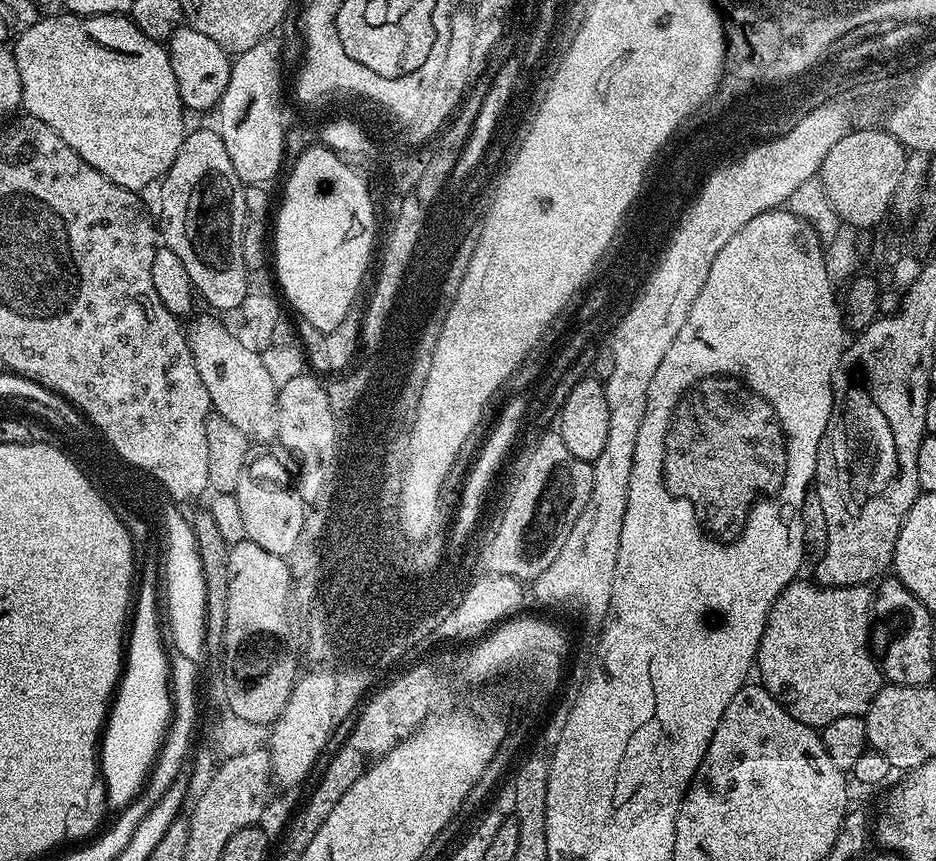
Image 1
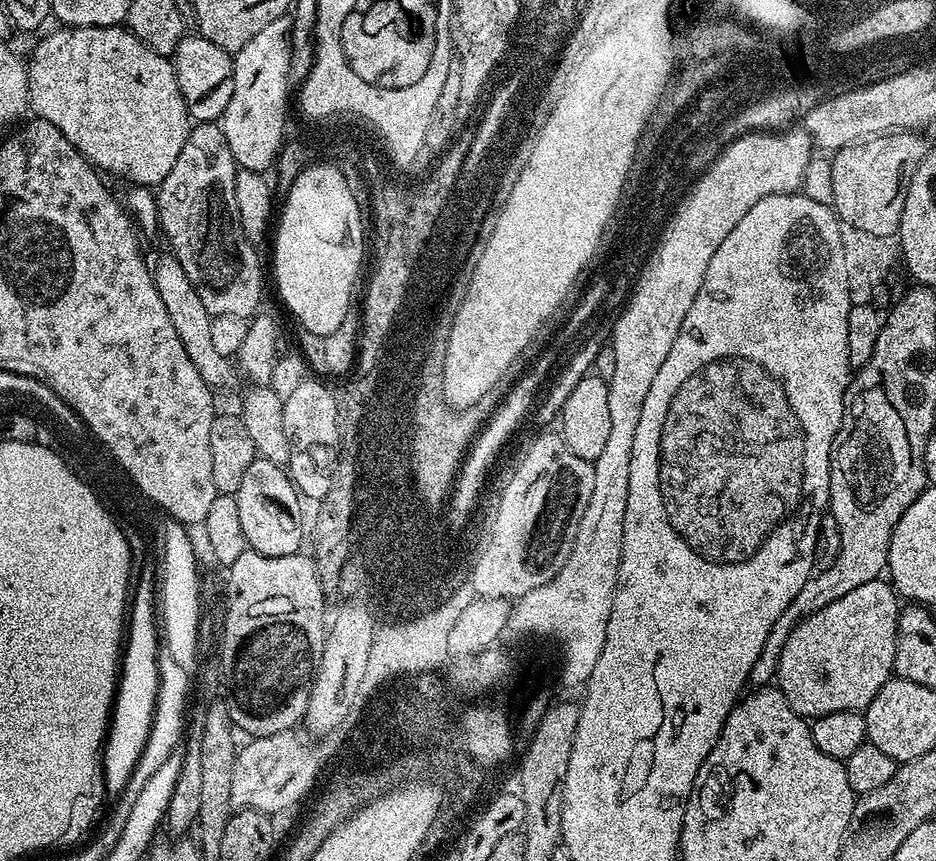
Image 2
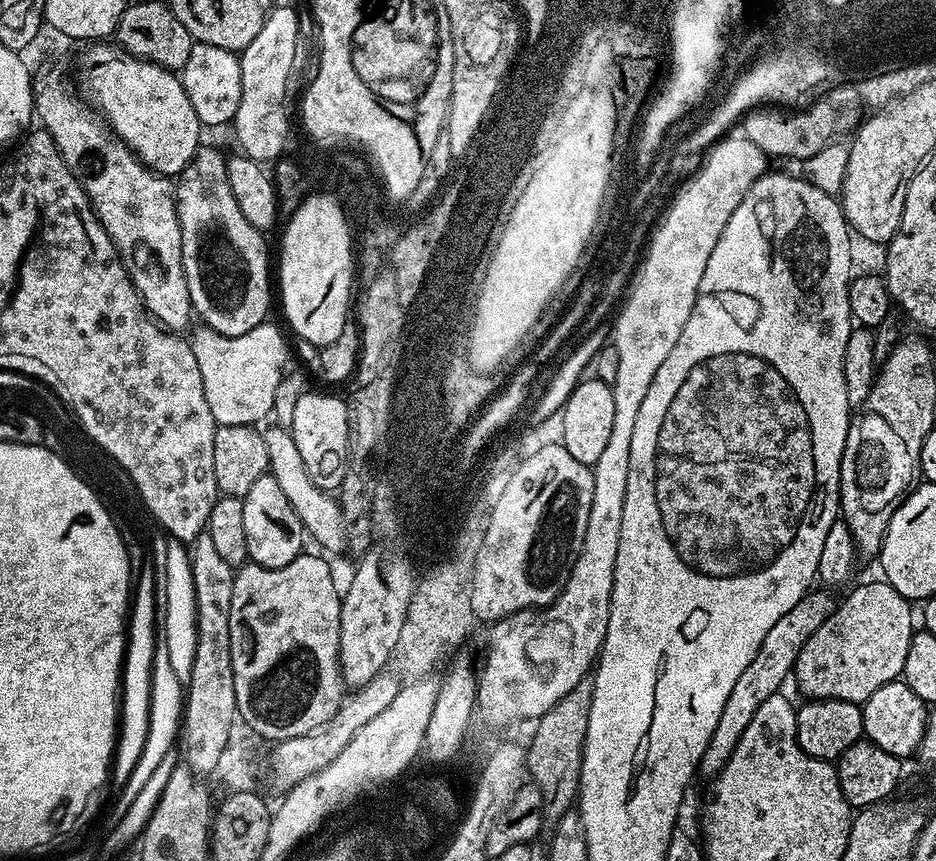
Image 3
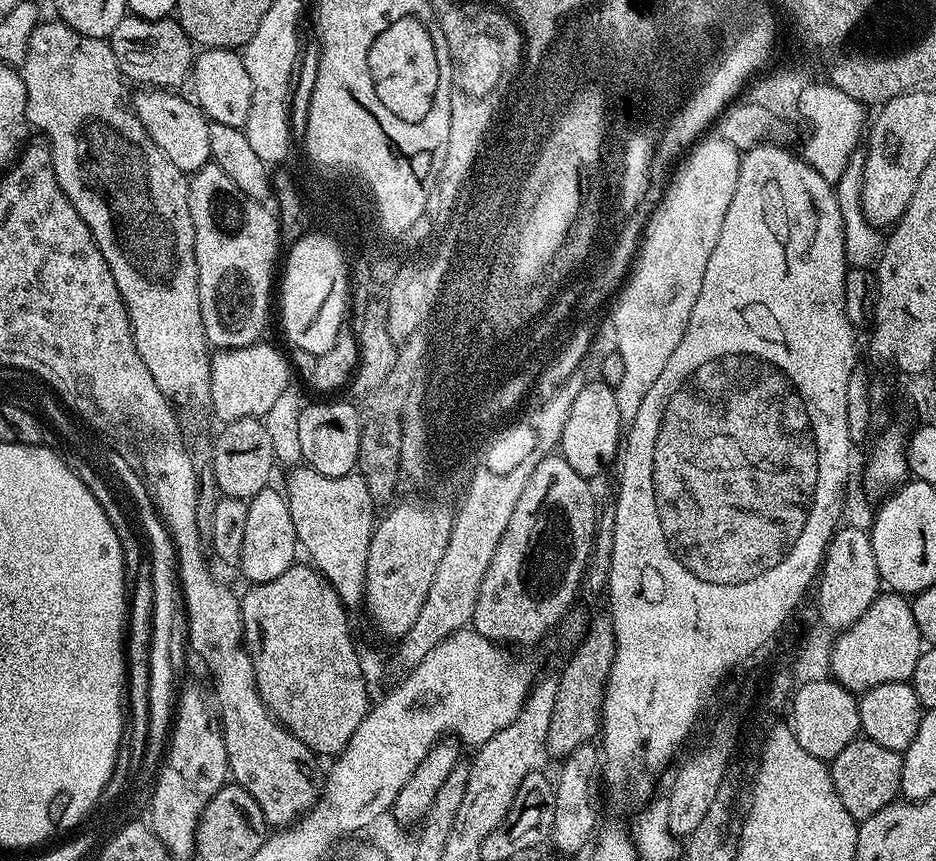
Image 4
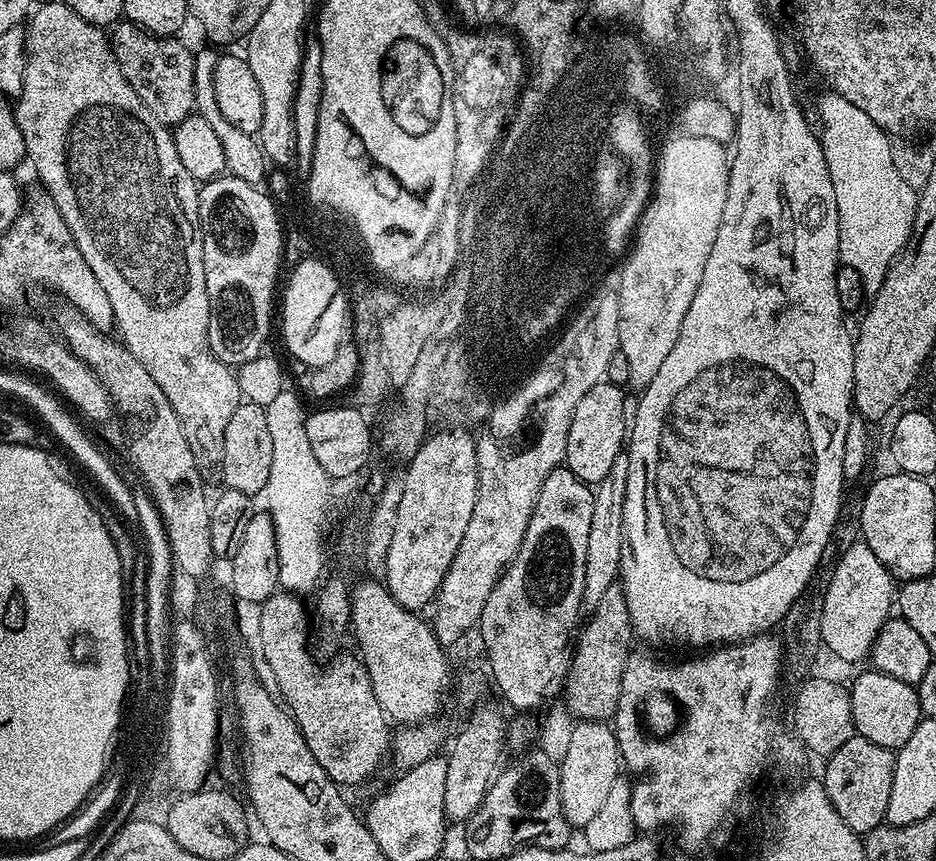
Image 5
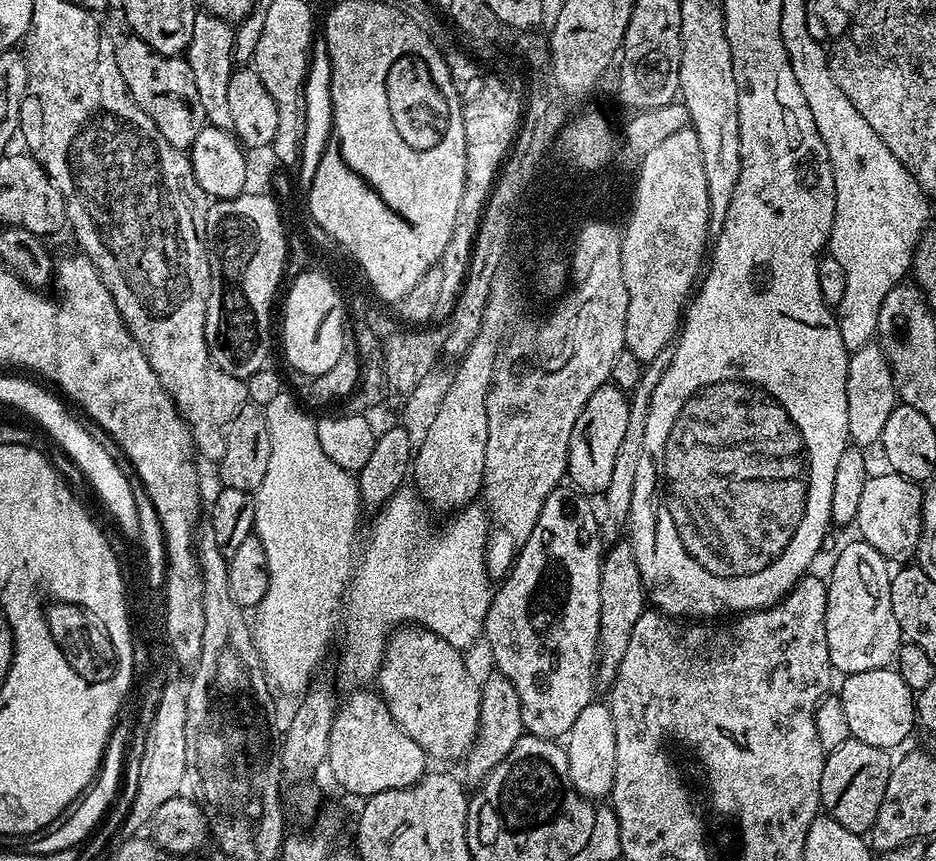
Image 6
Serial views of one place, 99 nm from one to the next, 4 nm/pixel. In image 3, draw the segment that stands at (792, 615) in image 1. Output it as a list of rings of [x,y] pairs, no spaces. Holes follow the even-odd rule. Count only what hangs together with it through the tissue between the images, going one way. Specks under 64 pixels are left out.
[[[883,578],[872,580],[869,584],[860,584],[845,600],[841,599],[837,603],[835,610],[830,614],[830,618],[826,618],[826,622],[822,622],[822,626],[818,626],[818,630],[814,630],[810,642],[806,642],[806,646],[802,646],[802,654],[798,654],[798,658],[796,659],[794,681],[796,680],[797,686],[805,692],[805,697],[813,700],[841,700],[842,702],[863,705],[864,701],[870,698],[870,694],[874,694],[874,690],[878,690],[878,686],[886,686],[886,682],[901,679],[904,675],[906,654],[910,651],[910,642],[912,641],[912,633],[914,631],[912,608],[913,605],[907,598],[902,594],[898,594],[898,590],[894,590],[894,586],[890,586],[887,580]]]

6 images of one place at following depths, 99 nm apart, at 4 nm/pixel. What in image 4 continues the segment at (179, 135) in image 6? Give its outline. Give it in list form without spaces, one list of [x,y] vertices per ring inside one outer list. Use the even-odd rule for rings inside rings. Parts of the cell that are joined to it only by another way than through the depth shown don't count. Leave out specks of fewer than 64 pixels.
[[[126,14],[122,22],[114,26],[110,43],[120,63],[120,71],[131,83],[133,80],[134,83],[140,84],[136,86],[147,86],[152,90],[176,90],[183,80],[185,83],[189,79],[194,59],[194,45],[192,39],[185,34],[182,26],[175,19],[147,20],[141,16]]]

